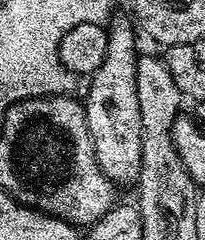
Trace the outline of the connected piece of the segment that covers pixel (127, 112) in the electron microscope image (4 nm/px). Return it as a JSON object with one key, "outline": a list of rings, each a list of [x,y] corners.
{"outline":[[[128,17],[116,18],[112,19],[108,27],[107,56],[103,64],[99,64],[99,68],[88,79],[89,95],[83,98],[97,162],[101,171],[115,184],[120,183],[119,181],[125,182],[129,178],[136,179],[141,166],[141,113],[139,96],[135,88],[135,72],[139,57],[138,31],[131,25]]]}

